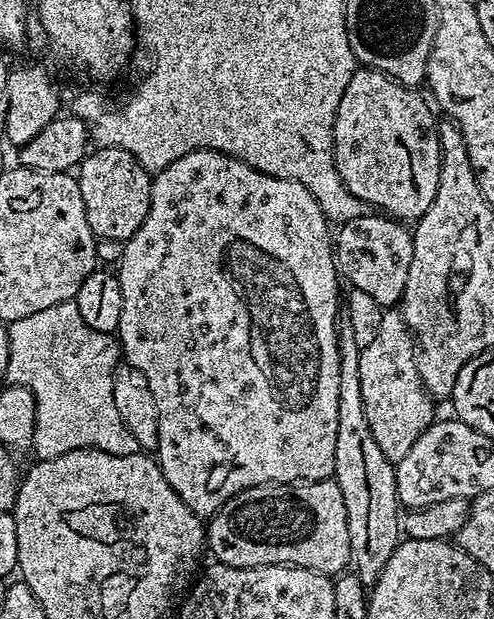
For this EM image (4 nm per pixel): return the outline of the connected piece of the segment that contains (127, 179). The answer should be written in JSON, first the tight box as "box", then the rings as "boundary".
{"box":[77,146,152,244],"boundary":[[[112,146],[92,149],[79,163],[77,177],[81,188],[81,200],[85,204],[85,216],[89,220],[89,228],[95,233],[96,239],[108,238],[111,242],[122,244],[133,236],[133,232],[137,232],[137,228],[141,228],[149,212],[152,175],[129,152]]]}

